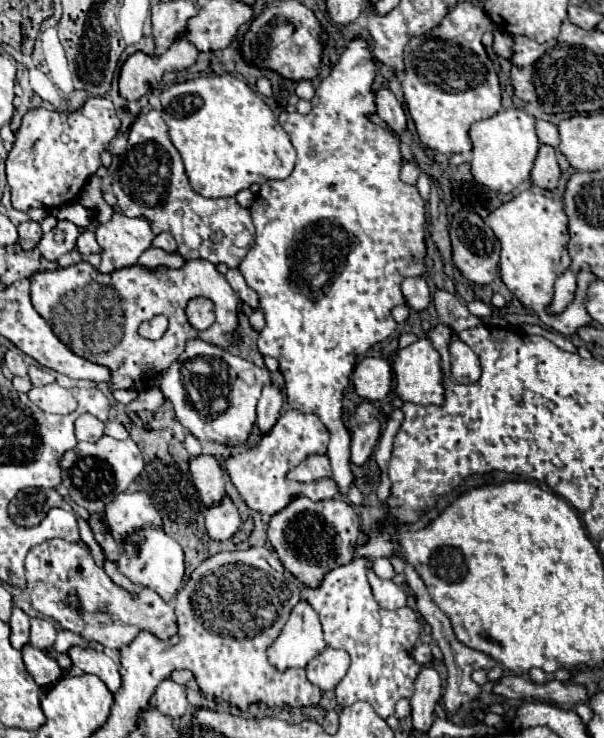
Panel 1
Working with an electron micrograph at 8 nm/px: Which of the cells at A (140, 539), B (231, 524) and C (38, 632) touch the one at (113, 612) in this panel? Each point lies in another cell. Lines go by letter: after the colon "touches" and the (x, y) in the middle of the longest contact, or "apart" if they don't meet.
A: touches (157, 593)
B: apart
C: touches (47, 618)

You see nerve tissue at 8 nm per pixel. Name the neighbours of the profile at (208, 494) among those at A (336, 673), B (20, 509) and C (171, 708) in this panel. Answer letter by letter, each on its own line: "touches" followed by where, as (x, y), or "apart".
A: apart
B: apart
C: apart

